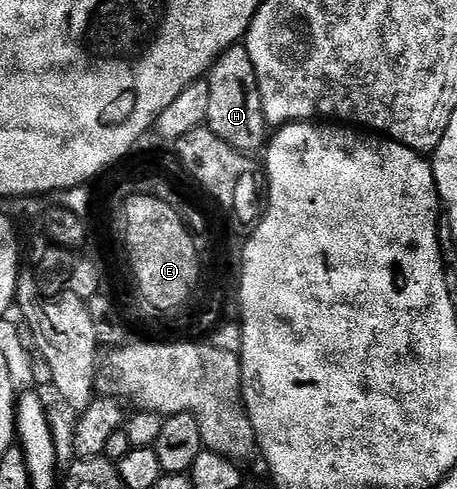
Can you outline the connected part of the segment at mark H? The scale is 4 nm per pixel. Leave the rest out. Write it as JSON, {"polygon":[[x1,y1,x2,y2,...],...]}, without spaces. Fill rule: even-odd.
{"polygon":[[234,45,220,55,217,62,212,65,206,81,210,88,207,129,212,130,222,140,226,140,236,150,263,151,270,141,270,127,258,84,258,72,254,68,254,60,250,60,247,45]]}

